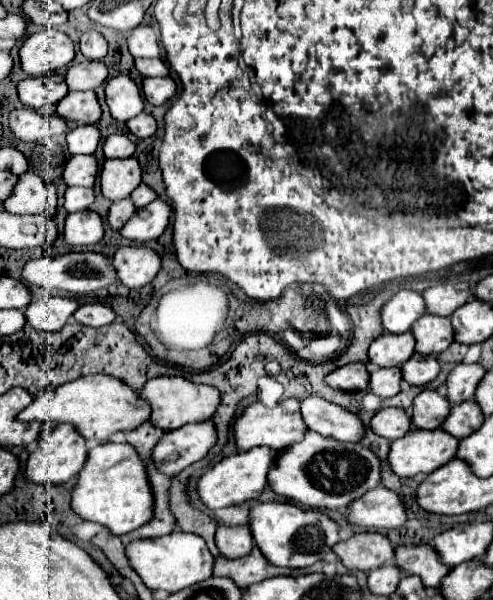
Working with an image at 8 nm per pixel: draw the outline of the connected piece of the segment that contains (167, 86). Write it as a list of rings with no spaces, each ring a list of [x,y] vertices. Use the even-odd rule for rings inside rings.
[[[171,77],[143,79],[143,93],[151,105],[163,105],[177,93],[177,83]]]

